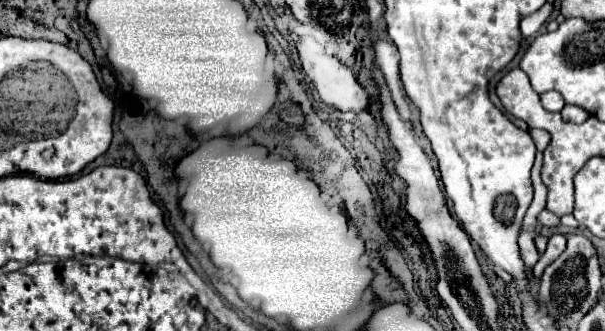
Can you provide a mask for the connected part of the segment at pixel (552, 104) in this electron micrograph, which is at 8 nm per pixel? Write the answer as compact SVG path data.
M547 91L547 93L543 93L543 95L541 95L541 101L543 101L543 107L545 107L547 111L561 111L563 105L565 105L561 93L557 93L557 91Z

